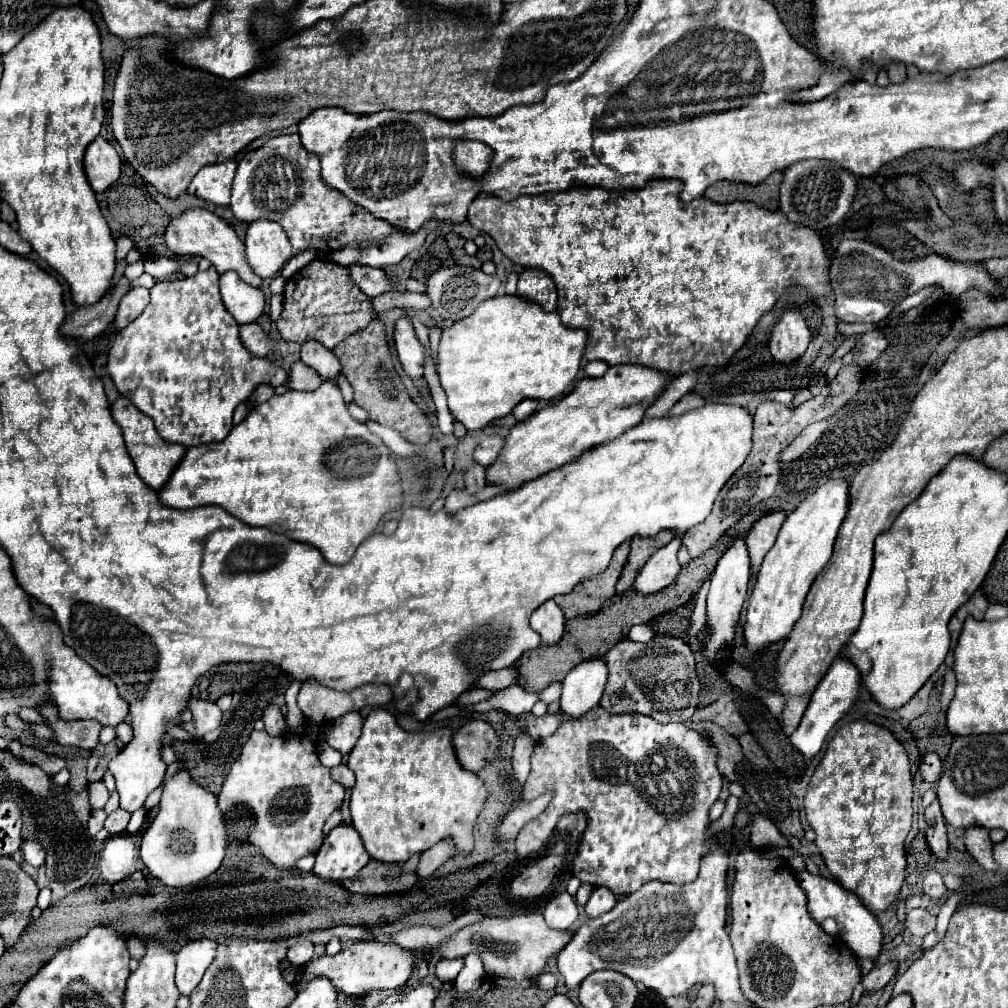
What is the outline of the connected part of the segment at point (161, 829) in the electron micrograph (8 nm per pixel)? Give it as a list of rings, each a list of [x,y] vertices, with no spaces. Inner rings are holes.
[[[190,770],[168,774],[162,784],[158,814],[142,834],[140,858],[150,874],[166,886],[188,886],[214,874],[222,864],[226,850],[226,822],[216,804],[216,796],[202,788]],[[182,832],[182,834],[178,834]]]

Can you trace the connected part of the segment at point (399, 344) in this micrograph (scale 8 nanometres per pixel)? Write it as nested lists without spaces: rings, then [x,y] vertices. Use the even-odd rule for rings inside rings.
[[[402,318],[396,322],[394,328],[394,342],[398,350],[398,358],[402,362],[404,372],[412,380],[424,378],[424,362],[426,362],[426,348],[418,340],[414,324],[408,318]]]

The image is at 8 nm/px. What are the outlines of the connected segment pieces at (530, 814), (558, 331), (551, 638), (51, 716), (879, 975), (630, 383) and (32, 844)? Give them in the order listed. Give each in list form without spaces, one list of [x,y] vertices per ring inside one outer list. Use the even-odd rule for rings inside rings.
[[[544,794],[542,798],[538,798],[538,800],[534,800],[534,802],[524,802],[524,800],[520,800],[520,802],[506,814],[506,818],[502,820],[502,826],[500,826],[500,830],[498,830],[500,840],[514,840],[516,834],[518,834],[518,830],[520,830],[526,822],[530,822],[532,818],[536,818],[536,816],[546,808],[548,802],[550,802],[550,794]]]
[[[518,294],[494,296],[482,302],[472,316],[458,320],[452,328],[442,330],[442,340],[438,346],[438,376],[440,384],[448,396],[448,408],[456,420],[460,420],[466,430],[480,430],[492,420],[504,418],[512,408],[526,400],[546,400],[552,402],[560,398],[572,384],[580,370],[580,360],[586,348],[586,330],[562,326],[558,312],[546,312]]]
[[[548,600],[530,618],[530,626],[540,634],[542,644],[556,644],[564,634],[564,614],[554,600]]]
[[[44,702],[36,706],[36,710],[44,716],[48,728],[54,732],[54,742],[60,746],[74,746],[84,750],[94,750],[98,744],[98,734],[102,730],[102,724],[96,720],[74,720],[66,722],[58,718],[58,710],[54,702]]]
[[[886,962],[882,966],[872,968],[868,974],[864,974],[864,978],[862,978],[864,996],[870,996],[870,994],[876,994],[878,990],[882,990],[890,982],[890,978],[896,974],[896,968],[898,968],[896,962]]]
[[[632,364],[610,366],[600,378],[582,378],[566,398],[540,408],[508,432],[502,454],[486,470],[486,480],[514,488],[576,460],[598,444],[618,438],[642,422],[644,410],[660,398],[674,378],[674,374]]]
[[[24,840],[20,848],[22,848],[24,858],[26,858],[28,864],[32,864],[34,868],[38,868],[38,866],[44,864],[44,856],[46,856],[46,852],[42,850],[40,842],[36,842],[36,840]]]

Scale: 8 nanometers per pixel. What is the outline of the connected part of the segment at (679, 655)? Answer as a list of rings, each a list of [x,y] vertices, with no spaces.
[[[654,636],[646,644],[636,644],[632,640],[620,640],[604,656],[610,676],[600,700],[600,706],[610,714],[638,712],[652,716],[654,720],[668,722],[686,722],[696,706],[700,684],[694,668],[694,652],[690,646],[674,636]]]

